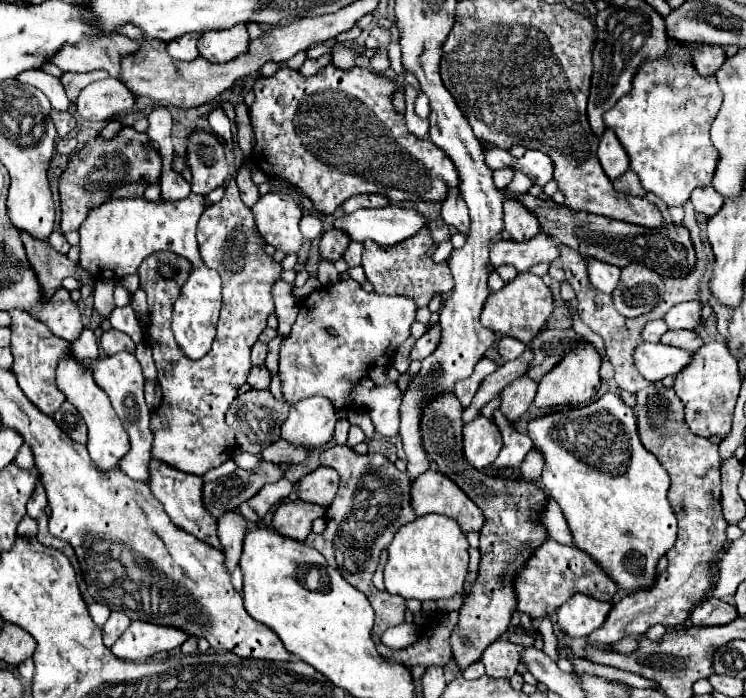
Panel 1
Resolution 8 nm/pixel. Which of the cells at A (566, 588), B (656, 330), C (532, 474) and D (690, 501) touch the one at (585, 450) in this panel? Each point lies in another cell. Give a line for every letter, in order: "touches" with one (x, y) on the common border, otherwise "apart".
A: touches (597, 566)
B: apart
C: touches (544, 461)
D: touches (663, 468)

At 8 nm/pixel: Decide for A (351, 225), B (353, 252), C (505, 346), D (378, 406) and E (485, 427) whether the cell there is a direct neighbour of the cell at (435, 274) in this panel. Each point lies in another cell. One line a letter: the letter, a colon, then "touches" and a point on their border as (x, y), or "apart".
A: touches (394, 244)
B: touches (361, 253)
C: apart
D: touches (395, 295)
E: apart

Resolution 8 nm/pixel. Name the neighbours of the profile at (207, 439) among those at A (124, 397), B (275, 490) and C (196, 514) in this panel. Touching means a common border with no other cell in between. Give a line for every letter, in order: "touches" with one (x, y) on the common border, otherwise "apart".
A: touches (153, 435)
B: apart
C: touches (176, 469)

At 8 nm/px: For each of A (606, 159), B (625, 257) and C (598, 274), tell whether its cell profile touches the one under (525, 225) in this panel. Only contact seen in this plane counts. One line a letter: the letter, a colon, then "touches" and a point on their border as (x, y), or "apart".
A: apart
B: touches (527, 210)
C: apart

